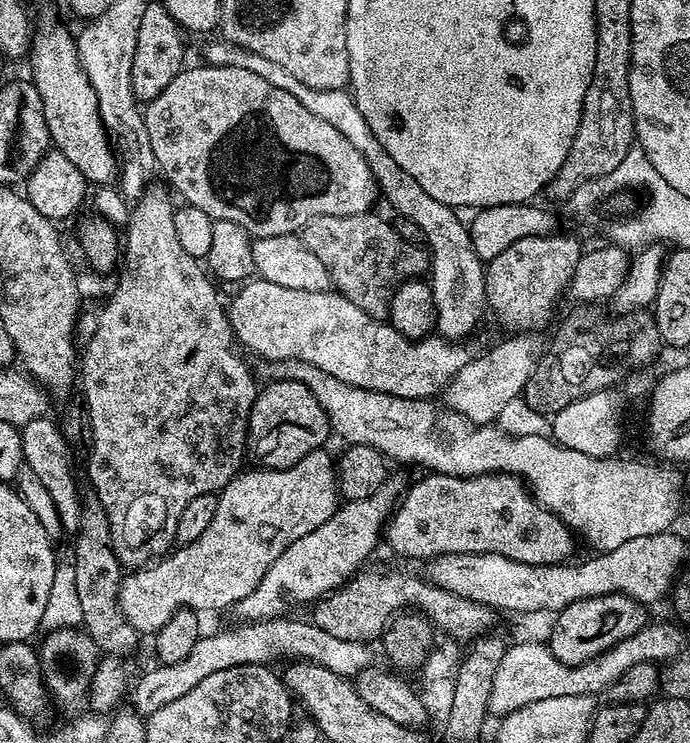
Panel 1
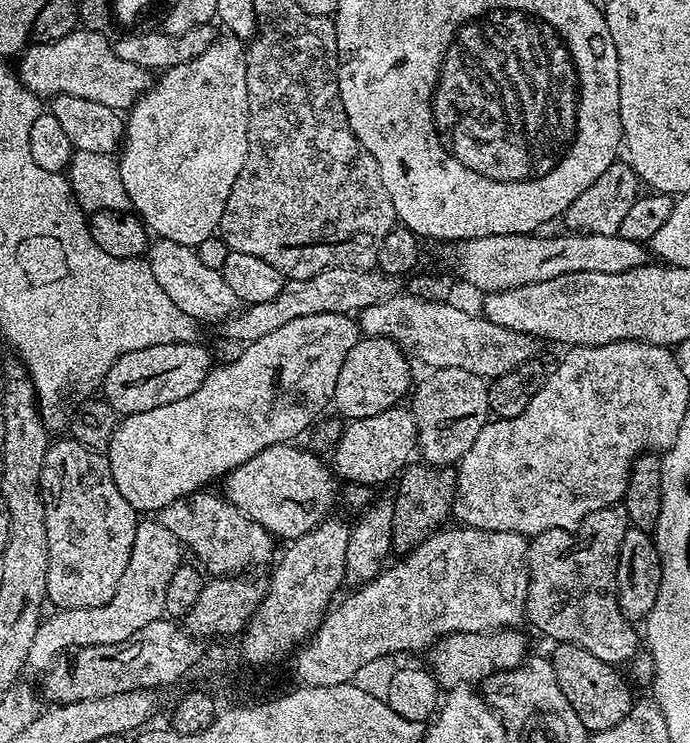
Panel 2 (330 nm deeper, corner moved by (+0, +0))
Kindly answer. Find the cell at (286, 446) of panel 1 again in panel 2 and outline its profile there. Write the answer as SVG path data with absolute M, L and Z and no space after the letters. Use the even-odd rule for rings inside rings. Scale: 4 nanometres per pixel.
M376 336L371 337L363 337L359 342L357 342L354 346L350 348L350 353L346 354L346 359L342 362L342 367L338 370L338 377L335 382L334 386L334 394L331 398L331 403L333 409L336 408L336 411L343 419L349 420L357 420L358 418L366 418L366 417L373 417L374 414L381 413L382 410L386 410L388 408L395 407L401 400L399 400L404 394L405 396L409 393L409 390L412 386L412 381L410 382L410 366L412 366L409 357L400 351L400 348L397 347L395 343L393 343L390 339L378 339Z

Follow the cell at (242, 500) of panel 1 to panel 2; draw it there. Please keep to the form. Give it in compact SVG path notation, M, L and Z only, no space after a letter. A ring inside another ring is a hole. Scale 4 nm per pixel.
M402 407L388 408L382 410L381 413L374 414L373 417L349 420L343 425L339 439L330 452L330 455L332 455L332 460L330 459L331 467L341 481L348 484L375 486L375 484L384 484L387 480L395 481L399 477L402 469L409 463L410 457L408 455L414 452L418 444L416 439L416 418L407 407Z

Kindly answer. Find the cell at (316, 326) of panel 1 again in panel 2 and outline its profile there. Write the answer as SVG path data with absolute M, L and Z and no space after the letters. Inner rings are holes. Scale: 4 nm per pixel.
M159 344L122 354L104 376L103 399L121 417L126 417L142 414L142 410L154 410L154 406L178 402L178 398L187 398L202 386L214 367L211 354L202 344Z

